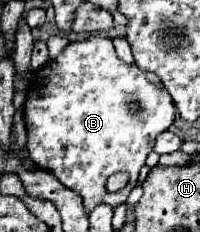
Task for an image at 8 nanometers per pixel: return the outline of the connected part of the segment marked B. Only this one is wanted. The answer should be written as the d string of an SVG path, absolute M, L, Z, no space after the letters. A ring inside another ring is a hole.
M94 35L86 41L70 43L56 59L48 61L40 71L34 73L34 83L28 85L24 117L28 129L30 159L40 169L46 169L56 175L62 185L82 195L84 207L86 211L90 211L98 203L108 203L112 207L126 203L128 193L136 185L146 155L154 147L156 135L172 125L176 117L176 107L170 99L170 93L160 83L158 75L142 71L138 65L126 65L118 59L112 39ZM118 171L126 171L130 175L130 181L124 189L108 193L106 179Z

